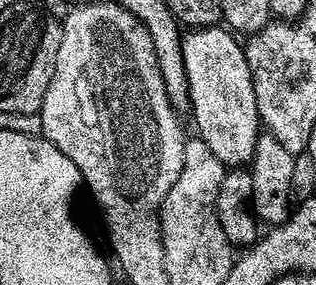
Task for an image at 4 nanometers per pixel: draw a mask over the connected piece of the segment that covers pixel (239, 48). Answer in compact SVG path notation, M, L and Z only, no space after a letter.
M222 25L192 29L182 35L190 109L195 110L198 137L227 168L243 168L257 148L261 123L253 92L251 69L240 39Z

